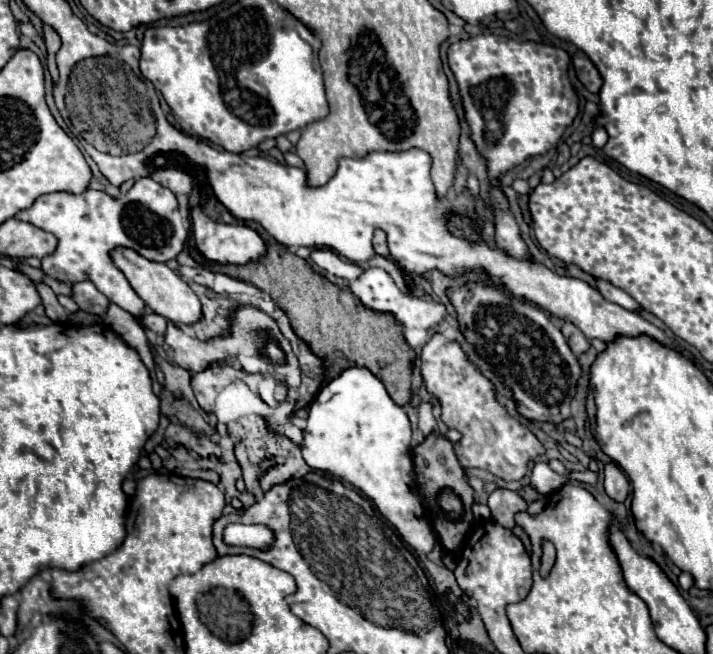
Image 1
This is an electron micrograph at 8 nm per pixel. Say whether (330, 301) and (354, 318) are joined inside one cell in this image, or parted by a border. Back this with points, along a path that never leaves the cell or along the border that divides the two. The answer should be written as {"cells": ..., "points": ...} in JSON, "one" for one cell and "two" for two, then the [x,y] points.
{"cells":"one","points":[[342,314]]}

